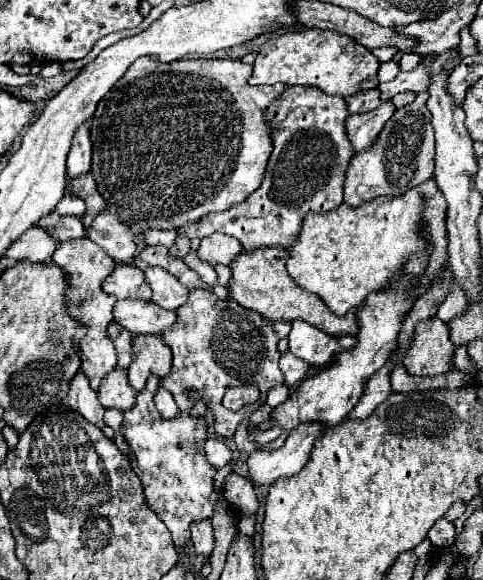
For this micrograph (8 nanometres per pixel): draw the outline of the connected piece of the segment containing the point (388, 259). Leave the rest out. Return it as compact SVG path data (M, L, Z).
M427 179L421 187L409 189L409 193L397 199L377 199L377 205L363 203L359 207L349 207L343 203L339 209L325 215L305 215L297 243L287 249L287 273L297 279L295 283L299 287L319 295L333 313L343 315L359 307L369 293L387 287L401 275L405 259L427 245L417 233L419 227L427 227L429 241L433 241L433 253L423 279L413 289L413 295L423 295L441 269L447 267L445 207L447 203L435 181Z

